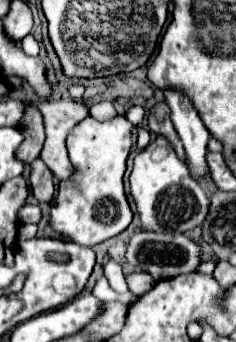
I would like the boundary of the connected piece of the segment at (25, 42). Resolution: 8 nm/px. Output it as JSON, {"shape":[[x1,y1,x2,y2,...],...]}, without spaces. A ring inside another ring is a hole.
{"shape":[[32,34,27,35,22,41,22,49,29,56,38,56,40,52,40,44]]}

